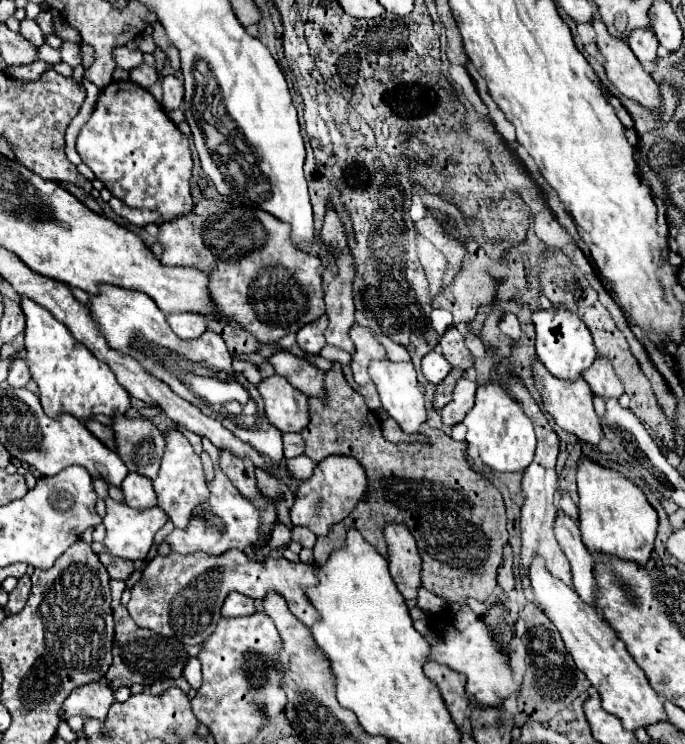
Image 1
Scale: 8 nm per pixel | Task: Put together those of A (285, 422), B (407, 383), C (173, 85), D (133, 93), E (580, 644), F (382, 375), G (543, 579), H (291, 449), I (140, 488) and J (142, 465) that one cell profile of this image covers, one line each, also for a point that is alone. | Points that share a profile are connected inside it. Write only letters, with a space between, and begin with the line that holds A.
A
B F
C
D
E G
H
I
J

